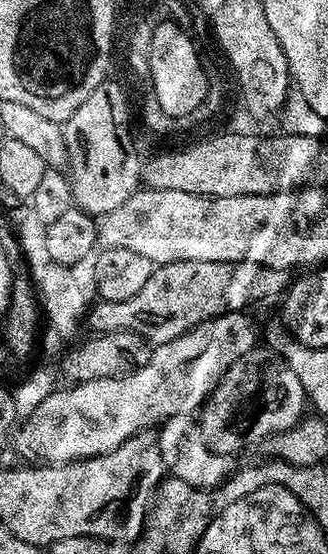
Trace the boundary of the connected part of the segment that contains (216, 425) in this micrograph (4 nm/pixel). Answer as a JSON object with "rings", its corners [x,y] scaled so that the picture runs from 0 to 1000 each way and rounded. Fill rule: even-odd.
{"rings":[[[774,628],[729,643],[637,709],[634,722],[607,742],[613,785],[655,816],[723,823],[732,812],[780,798],[784,803],[805,800],[811,791],[884,776],[933,745],[930,733],[936,740],[930,702],[924,693],[912,693],[912,679],[887,671],[881,655],[835,632]]]}

